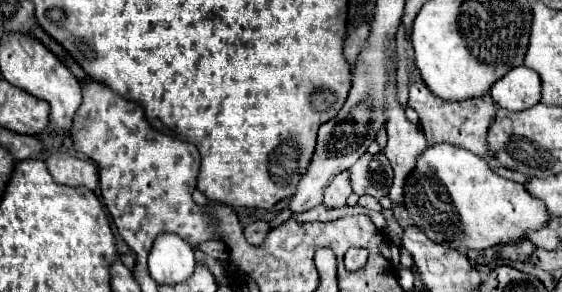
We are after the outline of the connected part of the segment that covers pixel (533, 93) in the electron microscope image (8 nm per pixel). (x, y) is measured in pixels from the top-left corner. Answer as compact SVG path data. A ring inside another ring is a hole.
M527 66L513 68L505 78L491 86L491 96L505 110L527 110L541 100L541 78Z

